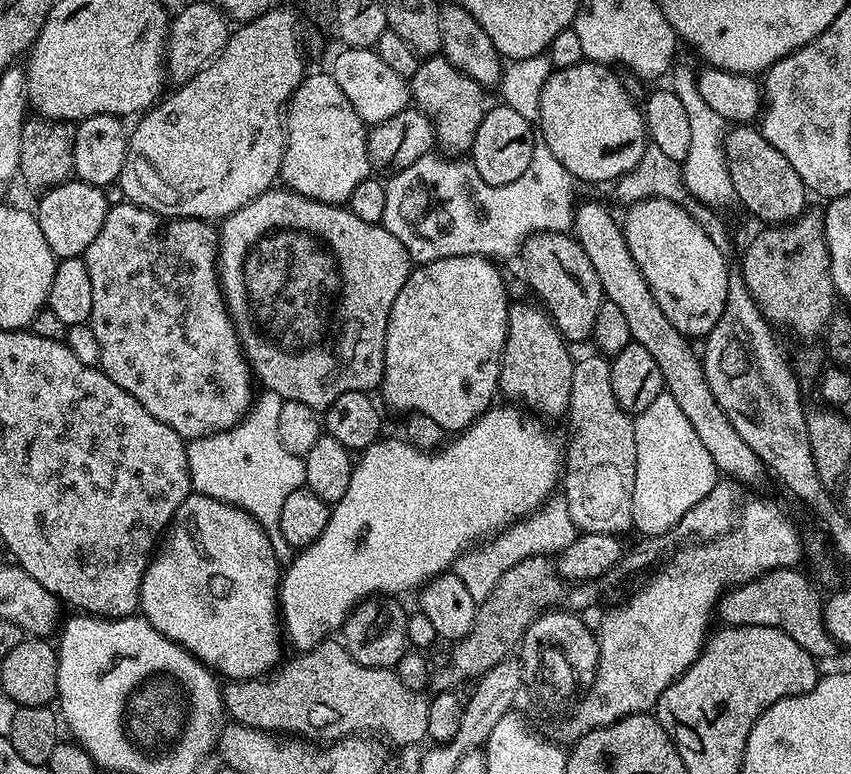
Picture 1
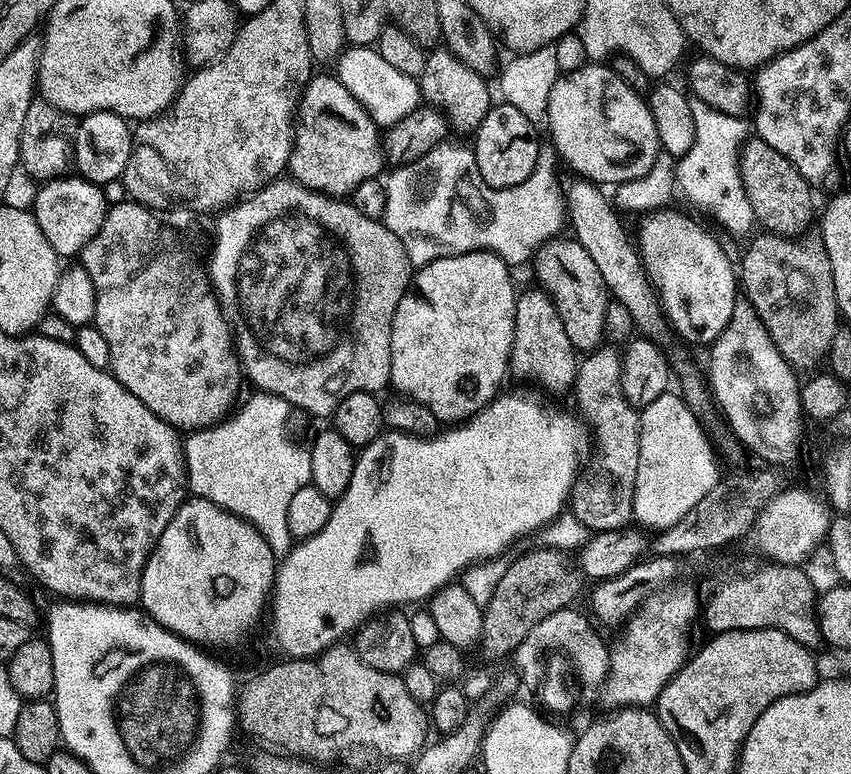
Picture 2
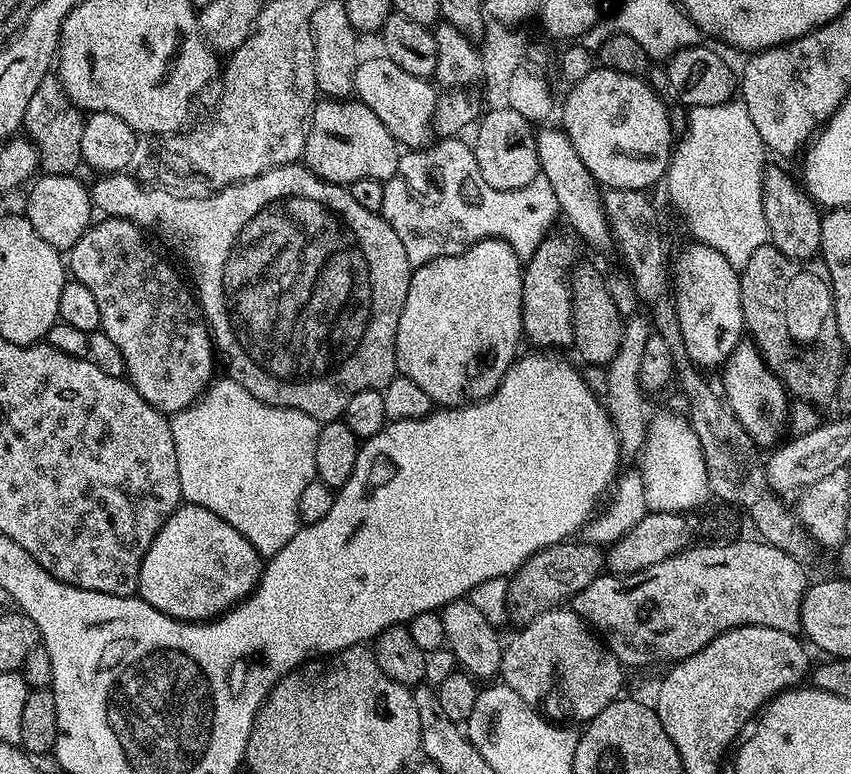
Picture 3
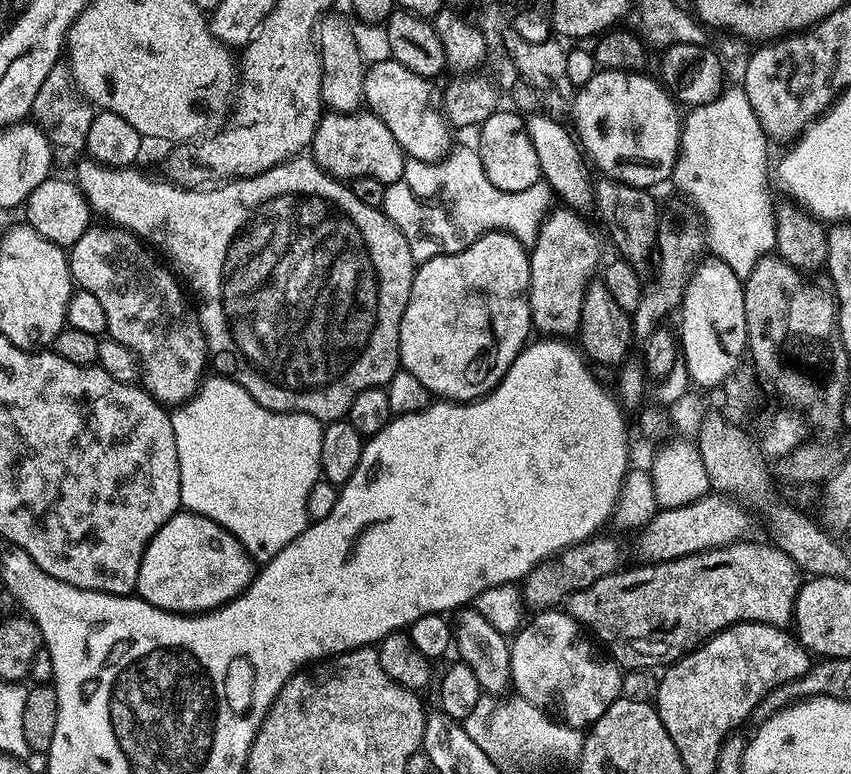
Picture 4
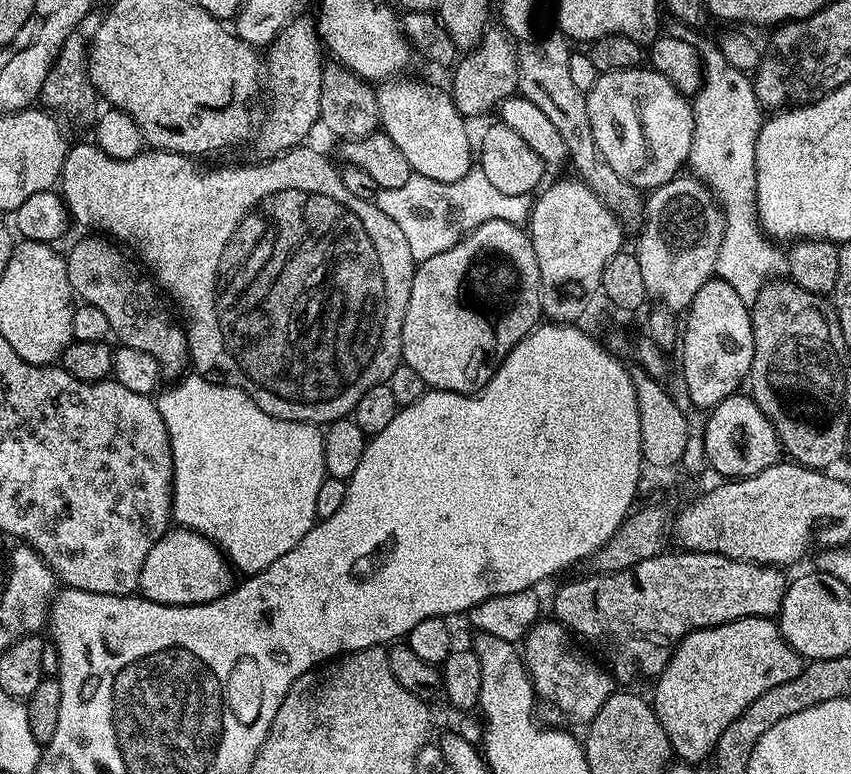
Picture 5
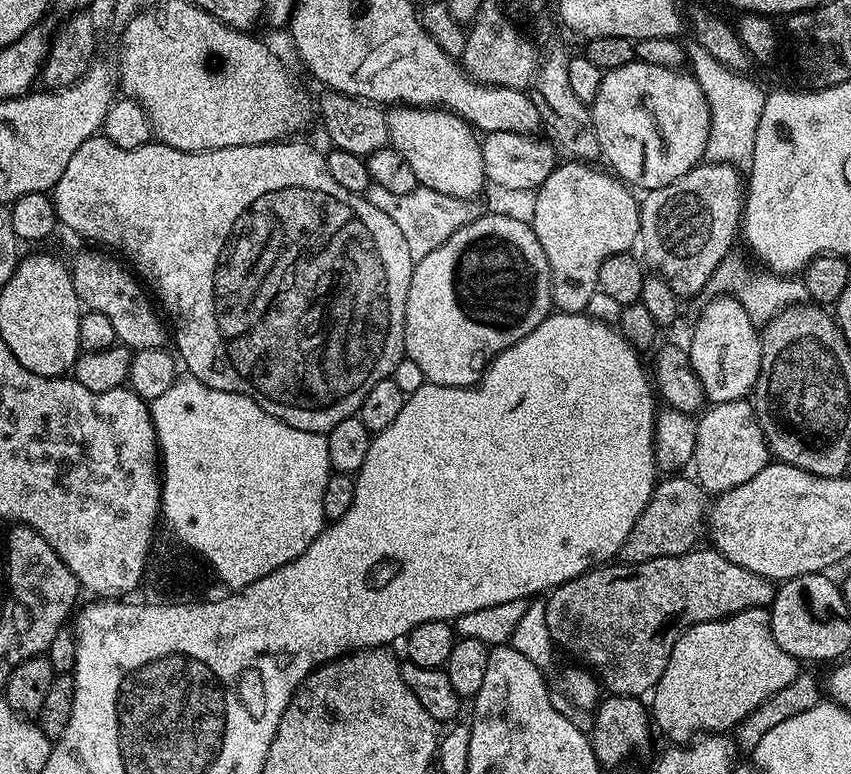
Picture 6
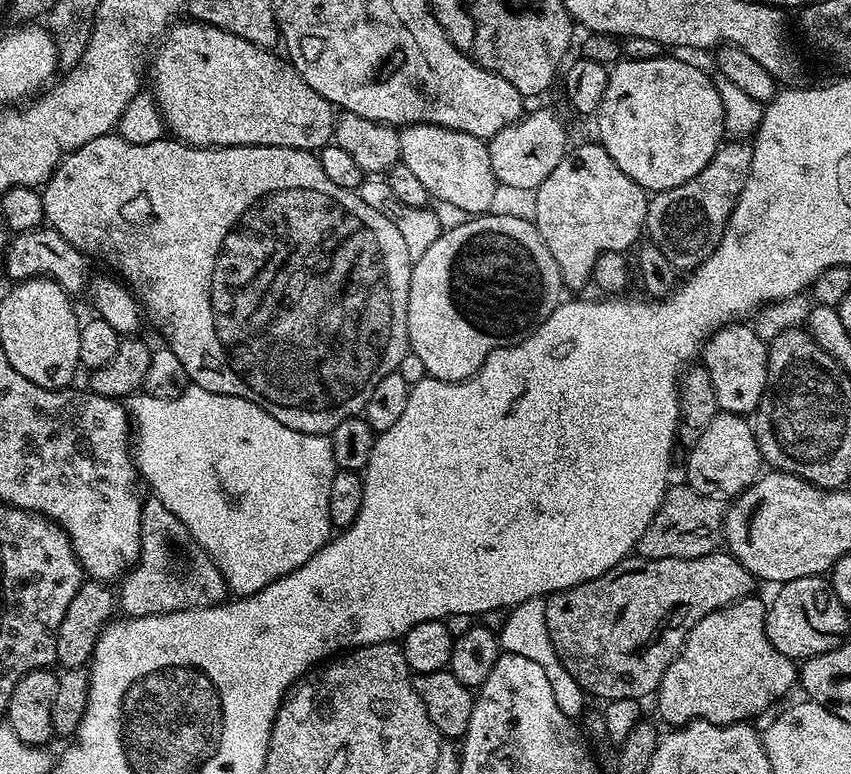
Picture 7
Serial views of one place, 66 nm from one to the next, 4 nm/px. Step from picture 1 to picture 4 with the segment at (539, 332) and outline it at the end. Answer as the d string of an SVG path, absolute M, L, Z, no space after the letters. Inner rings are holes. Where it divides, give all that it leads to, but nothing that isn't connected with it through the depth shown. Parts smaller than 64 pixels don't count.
M556 206L544 217L538 238L530 245L530 282L528 283L528 301L532 311L532 326L537 333L547 334L552 338L572 338L580 331L582 322L584 299L589 285L593 283L598 269L601 267L600 240L596 232L583 220L579 211L568 206Z

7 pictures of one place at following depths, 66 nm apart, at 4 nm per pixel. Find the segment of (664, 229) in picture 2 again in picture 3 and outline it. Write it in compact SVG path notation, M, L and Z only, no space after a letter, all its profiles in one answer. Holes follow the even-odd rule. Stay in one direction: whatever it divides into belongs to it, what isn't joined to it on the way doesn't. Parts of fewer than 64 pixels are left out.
M692 242L676 260L674 299L682 338L693 363L701 370L725 365L746 332L737 269L709 244Z

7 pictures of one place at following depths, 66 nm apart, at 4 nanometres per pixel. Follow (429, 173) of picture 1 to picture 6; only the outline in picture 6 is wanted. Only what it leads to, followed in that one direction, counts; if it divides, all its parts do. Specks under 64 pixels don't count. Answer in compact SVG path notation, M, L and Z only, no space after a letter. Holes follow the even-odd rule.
M373 184L366 195L371 204L378 206L378 210L387 214L398 225L398 230L402 230L402 238L406 238L406 246L410 246L410 258L413 262L426 258L430 250L442 246L446 238L450 238L450 234L475 220L478 215L478 209L472 200L454 198L450 194L442 194L423 186L418 186L410 194L390 194L390 190Z

